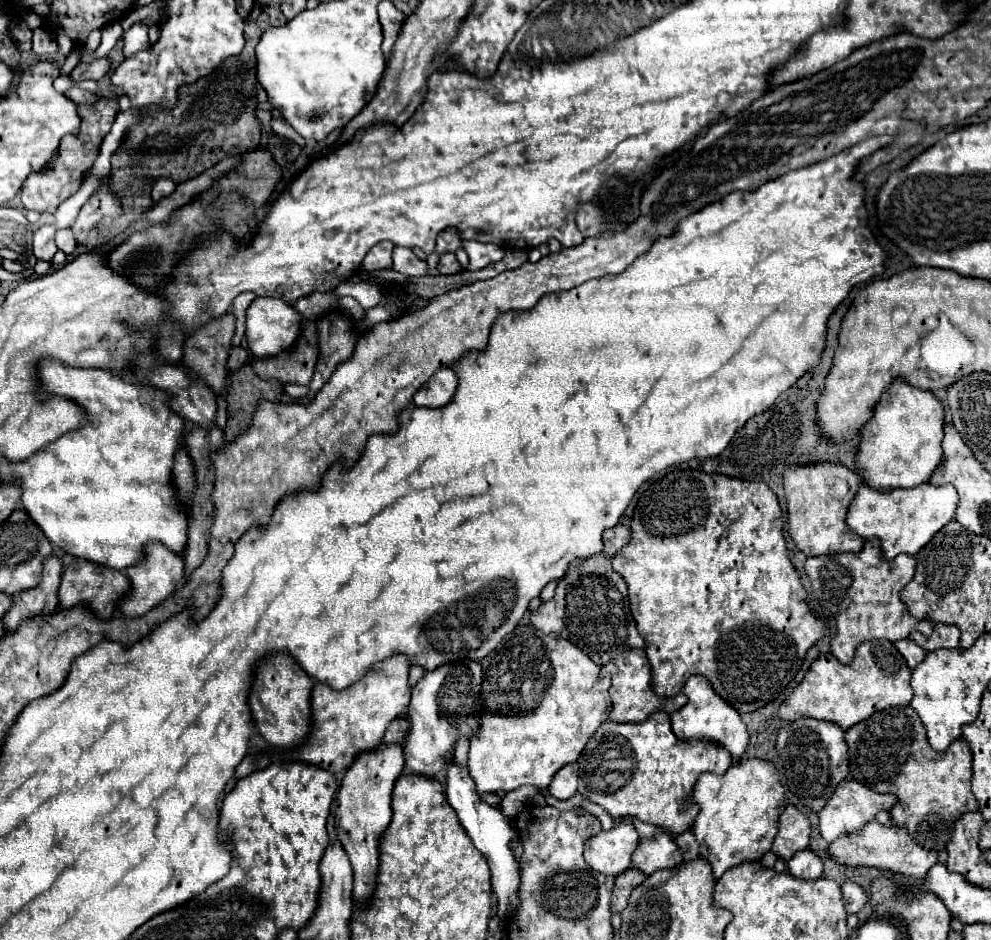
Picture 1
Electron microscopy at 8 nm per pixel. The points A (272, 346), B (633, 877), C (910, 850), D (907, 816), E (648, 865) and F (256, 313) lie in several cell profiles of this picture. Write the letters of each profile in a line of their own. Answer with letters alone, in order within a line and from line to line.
A F
B
C
D
E

